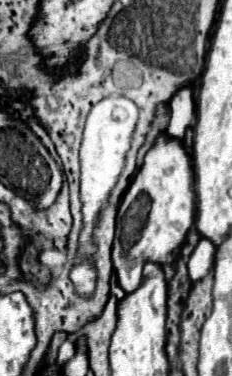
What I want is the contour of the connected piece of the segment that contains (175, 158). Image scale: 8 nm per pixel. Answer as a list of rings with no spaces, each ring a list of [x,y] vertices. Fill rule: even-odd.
[[[167,133],[155,137],[153,147],[145,153],[143,163],[131,185],[127,187],[119,211],[113,241],[113,269],[123,291],[131,293],[141,283],[141,269],[145,261],[165,265],[177,247],[183,245],[185,235],[195,219],[195,189],[193,169],[183,143]]]

